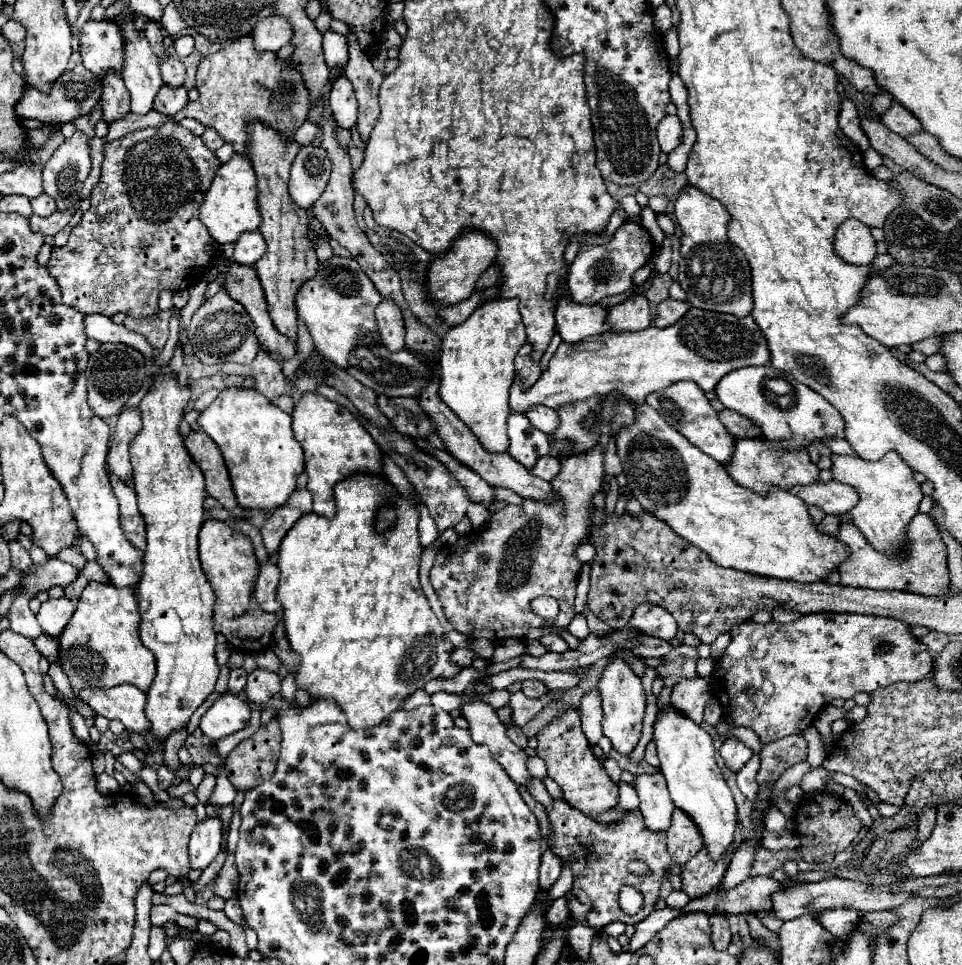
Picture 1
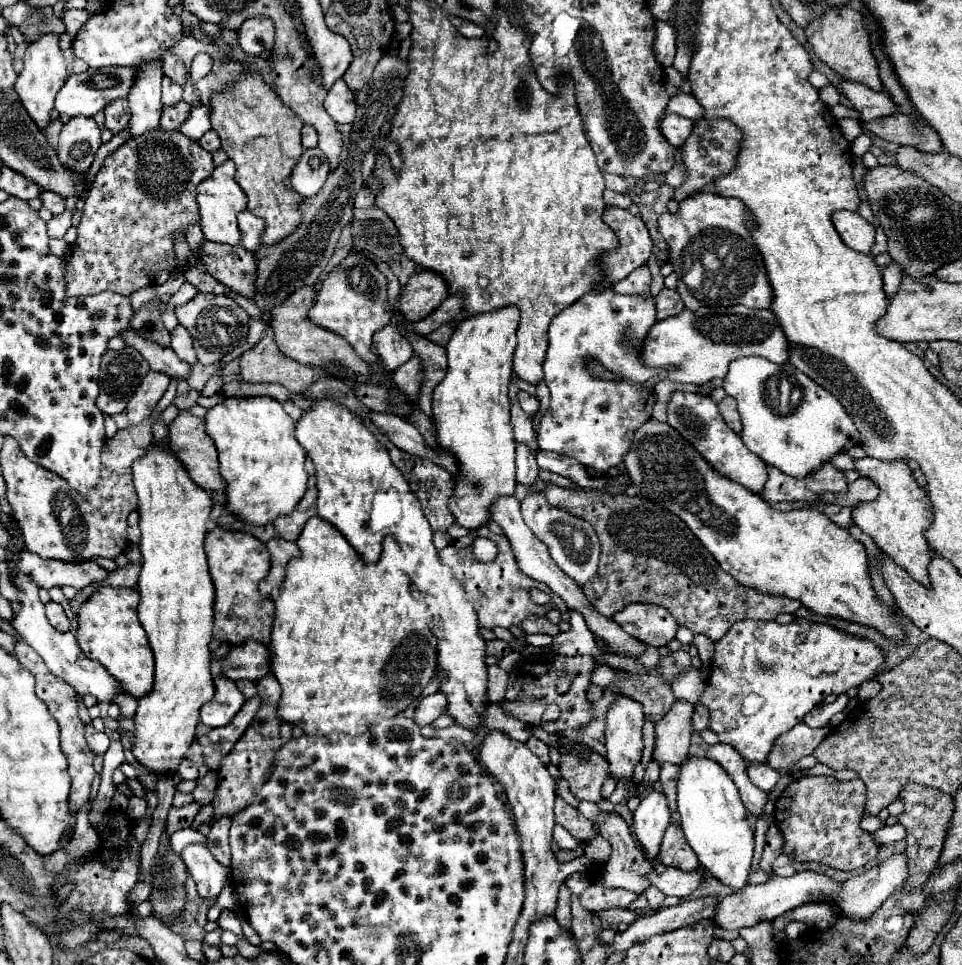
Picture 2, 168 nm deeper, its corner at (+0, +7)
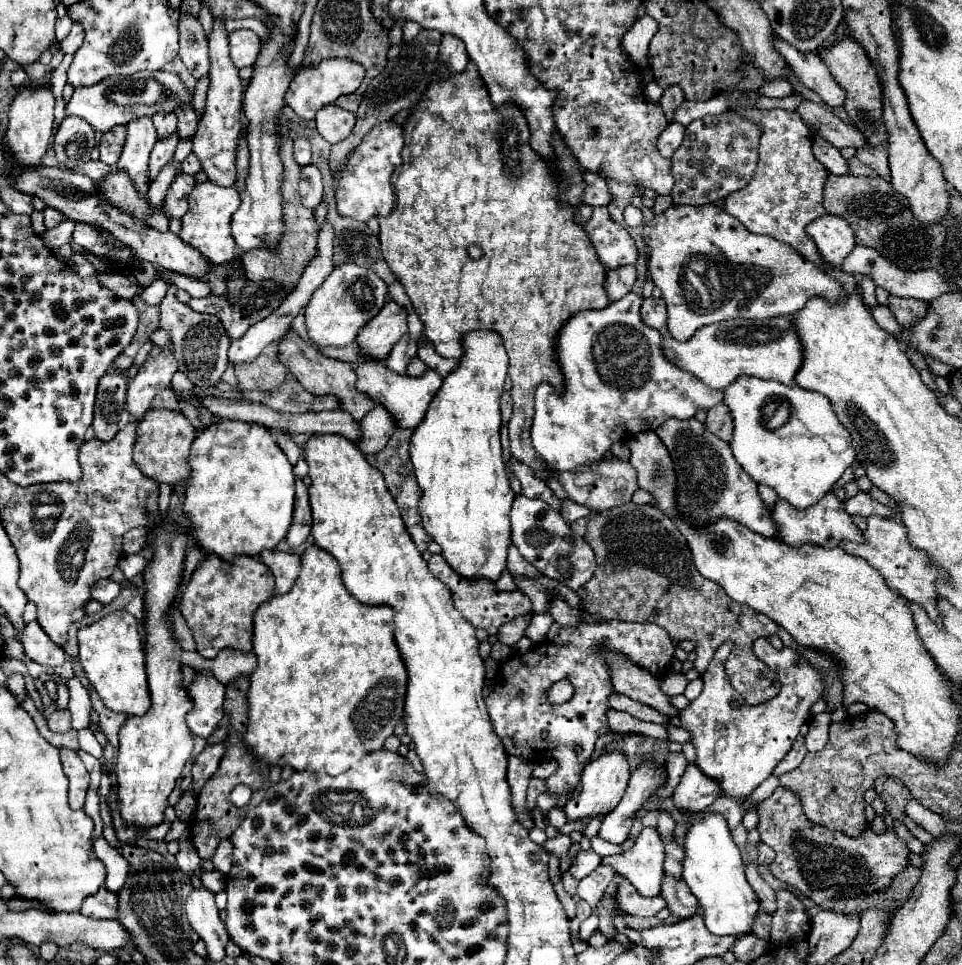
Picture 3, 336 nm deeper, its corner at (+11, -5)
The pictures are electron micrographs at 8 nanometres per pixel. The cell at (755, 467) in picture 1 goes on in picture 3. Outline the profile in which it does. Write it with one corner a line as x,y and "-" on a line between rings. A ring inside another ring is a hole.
833,492
825,494
817,504
813,504
805,510
793,508
785,500
777,500
773,506
771,518
773,518
773,524
777,526
779,538
783,538
783,542
789,542
791,546
801,546
801,544
809,542
809,544
819,544
823,548
835,548
843,539
863,542
862,532
859,532
859,528
853,524
851,516
843,510
841,504
843,502
839,502

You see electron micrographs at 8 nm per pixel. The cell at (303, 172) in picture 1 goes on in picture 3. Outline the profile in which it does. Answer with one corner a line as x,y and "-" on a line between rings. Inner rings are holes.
307,164
301,168
299,198
305,208
315,208
323,198
323,180
321,180
321,172
315,164

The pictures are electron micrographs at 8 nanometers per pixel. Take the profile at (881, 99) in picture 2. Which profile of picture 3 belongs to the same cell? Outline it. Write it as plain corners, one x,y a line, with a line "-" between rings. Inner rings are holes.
775,38
777,52
785,58
785,62
795,70
797,78
815,94
821,96
821,100
829,108
843,108
845,106
845,90
833,80
827,66
817,58
813,52
799,52
797,48
785,44
783,40

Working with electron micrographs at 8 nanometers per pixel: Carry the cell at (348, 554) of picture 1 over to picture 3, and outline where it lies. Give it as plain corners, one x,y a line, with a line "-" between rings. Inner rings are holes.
309,546
301,554
301,574
293,582
291,590
283,596
273,596
271,600
263,602
255,614
253,652
257,656
257,670
253,670
253,674
249,676
249,682
251,682
251,686
249,686
249,726
247,726
247,734
245,734
245,744
253,746
255,754
261,754
261,758
265,758
265,762
269,766
289,764
293,770
315,770
315,772
323,772
329,776
337,776
337,774
345,772
359,758
363,758
369,750
383,748
385,738
389,734
393,734
395,724
403,716
405,692
407,692
407,666
401,660
401,652
395,644
393,618
395,618
395,610
391,610
391,606
363,604
353,594
349,594
347,588
343,586
341,568
339,568
337,560
329,552
321,550
319,546

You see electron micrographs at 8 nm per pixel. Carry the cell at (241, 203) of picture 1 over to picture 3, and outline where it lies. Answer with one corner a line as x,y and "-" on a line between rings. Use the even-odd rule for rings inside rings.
211,180
197,184
189,194
189,210
181,218
183,228
179,238
197,248
211,264
225,264
235,258
235,246
229,230
229,218
239,206
239,192
233,186
219,186

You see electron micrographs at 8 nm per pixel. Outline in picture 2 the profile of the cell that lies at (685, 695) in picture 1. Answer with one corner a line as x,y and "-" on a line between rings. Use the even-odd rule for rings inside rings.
674,702
672,710
656,724
656,744
652,758
658,762
680,764
688,758
688,746
692,736
692,718
694,706
688,702

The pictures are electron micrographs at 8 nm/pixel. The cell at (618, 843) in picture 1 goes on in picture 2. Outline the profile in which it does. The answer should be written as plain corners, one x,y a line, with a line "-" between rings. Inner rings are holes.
598,874
596,882
590,884
582,894
580,902
586,910
610,910
610,908
628,908
632,900
636,900
636,894
630,894
628,890
608,890
602,884
602,874

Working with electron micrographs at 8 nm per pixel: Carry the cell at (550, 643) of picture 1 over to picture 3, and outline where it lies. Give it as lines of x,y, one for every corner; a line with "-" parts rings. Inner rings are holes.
521,616
521,618
515,618
513,622
507,622
505,626
501,626
501,630
497,634
497,640
501,644
507,644
507,646
517,644
525,636
525,630
529,628
529,622
531,622
531,616

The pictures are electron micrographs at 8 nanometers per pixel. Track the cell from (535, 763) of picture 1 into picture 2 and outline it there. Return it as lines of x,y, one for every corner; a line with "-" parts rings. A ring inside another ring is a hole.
566,780
556,782
556,794
560,794
572,808
576,808
576,802
580,802
578,798
574,798
574,796
568,792
568,782
566,782

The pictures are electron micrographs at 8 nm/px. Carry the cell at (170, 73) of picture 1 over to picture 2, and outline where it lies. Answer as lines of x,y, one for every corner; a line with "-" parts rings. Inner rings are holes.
162,78
162,102
164,106
176,106
182,100
182,88
170,78

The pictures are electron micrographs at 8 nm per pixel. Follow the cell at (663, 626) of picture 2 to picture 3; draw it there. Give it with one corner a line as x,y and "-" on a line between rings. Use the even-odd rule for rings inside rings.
609,620
585,624
573,630
561,628
557,640
537,644
531,652
523,656
517,654
503,662
495,680
495,688
485,698
493,730
511,756
525,760
555,758
559,762
559,772
547,778
547,788
553,794
567,794
567,786
577,786
579,772
591,760
597,738
609,732
605,712
609,710
607,698
613,694
613,686
603,686
603,682
609,684
609,674
603,656
599,654
599,644
623,652
627,658
647,668
657,678
667,672
675,652
669,634
657,624
-
557,680
569,680
575,688
575,694
561,706
549,706
545,694
-
543,732
547,732
547,736
543,736
-
575,746
581,746
583,750
579,756
575,754

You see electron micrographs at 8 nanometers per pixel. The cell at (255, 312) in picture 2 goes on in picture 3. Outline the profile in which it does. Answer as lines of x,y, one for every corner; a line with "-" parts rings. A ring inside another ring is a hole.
171,272
171,280
177,288
183,288
187,290
193,298
207,298
211,296
211,286
207,280
195,280
195,278
189,278
189,276
181,276
181,274
173,274

